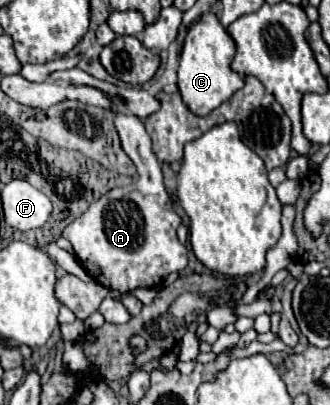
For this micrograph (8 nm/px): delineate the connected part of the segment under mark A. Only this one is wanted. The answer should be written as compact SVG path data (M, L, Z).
M118 111L114 115L114 125L122 139L122 149L138 169L138 177L128 187L104 193L82 217L74 219L64 229L62 237L72 243L86 273L104 287L120 293L134 291L138 287L156 289L170 273L180 273L188 265L188 249L176 237L176 229L182 219L172 209L172 201L164 189L162 165L152 153L144 121L132 113Z

